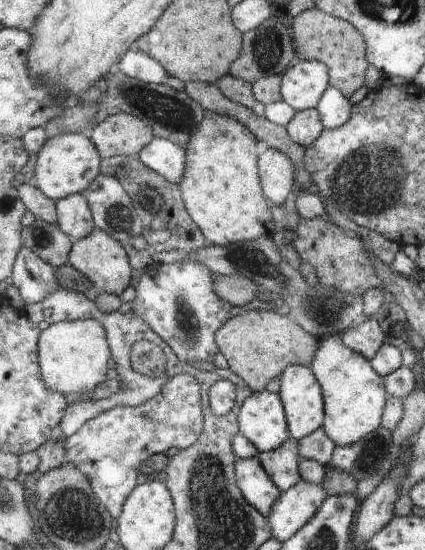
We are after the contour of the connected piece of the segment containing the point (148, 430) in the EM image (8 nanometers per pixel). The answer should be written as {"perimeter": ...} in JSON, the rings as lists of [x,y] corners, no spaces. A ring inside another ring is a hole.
{"perimeter":[[[183,373],[170,379],[164,389],[149,402],[140,407],[117,407],[90,420],[77,434],[66,440],[69,462],[75,463],[92,482],[99,498],[117,520],[124,512],[125,503],[139,486],[139,476],[143,464],[153,456],[171,450],[176,446],[180,450],[188,449],[200,440],[206,429],[202,388],[199,381],[190,374]]]}

